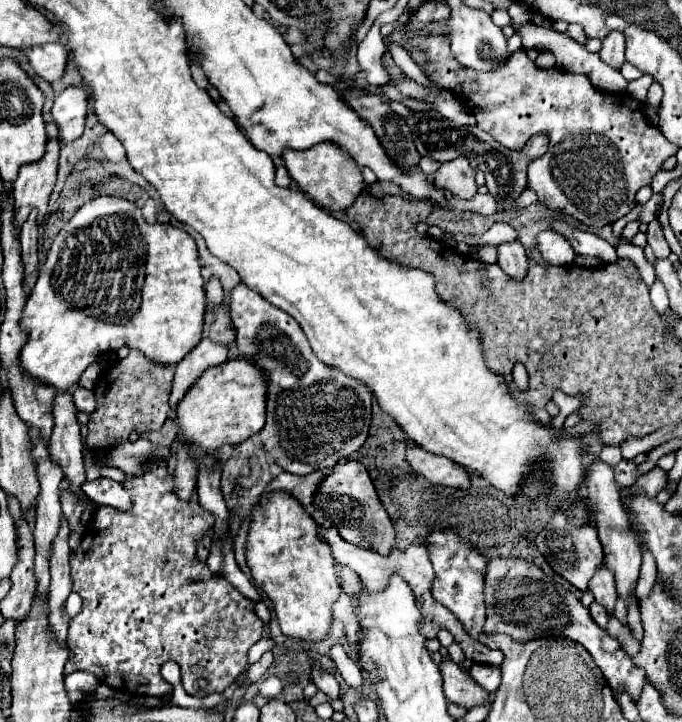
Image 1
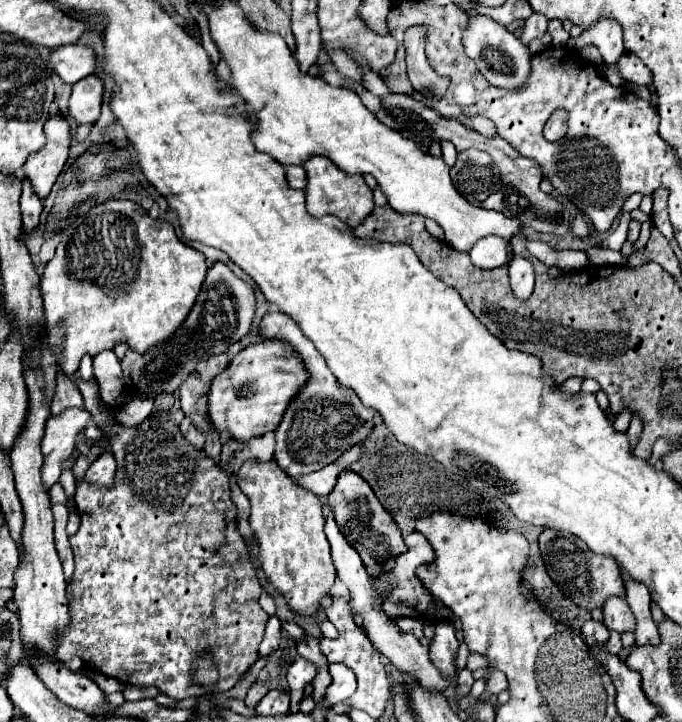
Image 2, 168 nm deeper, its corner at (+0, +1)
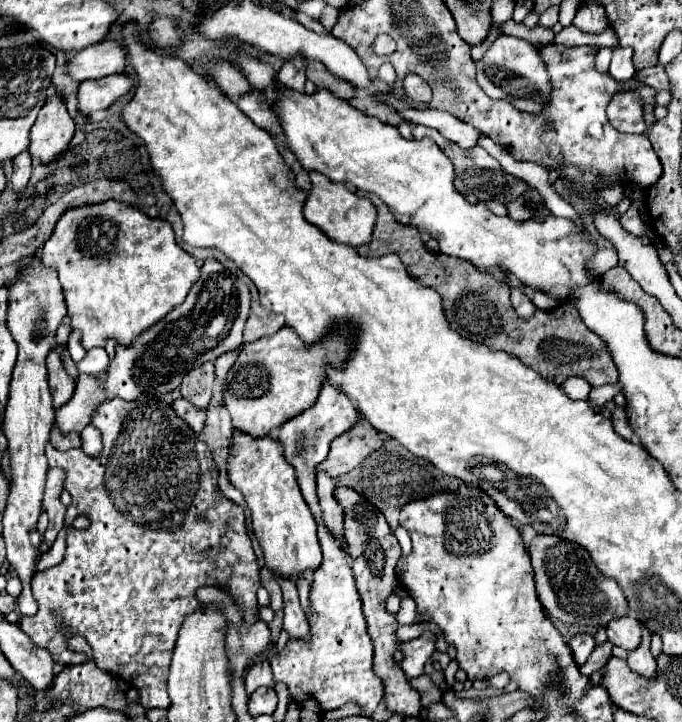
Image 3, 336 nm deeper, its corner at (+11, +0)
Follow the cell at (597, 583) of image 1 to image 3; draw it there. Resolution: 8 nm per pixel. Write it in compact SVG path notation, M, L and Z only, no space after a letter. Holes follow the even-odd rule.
M632 616L616 618L606 626L608 640L624 650L634 650L640 644L640 622Z

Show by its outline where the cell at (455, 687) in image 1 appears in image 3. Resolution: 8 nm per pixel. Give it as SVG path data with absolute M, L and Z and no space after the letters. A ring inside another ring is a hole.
M422 634L410 642L400 642L400 650L404 652L402 668L406 677L417 678L423 674L426 660L436 650L436 636L434 634Z

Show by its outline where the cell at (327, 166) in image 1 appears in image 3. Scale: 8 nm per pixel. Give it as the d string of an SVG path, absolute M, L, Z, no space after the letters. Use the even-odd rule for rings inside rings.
M310 172L310 182L312 182L312 188L304 202L304 218L310 224L318 226L334 242L348 244L354 248L362 246L364 242L368 242L372 238L372 228L376 222L376 206L370 202L370 198L362 198L362 196L350 192L344 184L330 182L320 172Z

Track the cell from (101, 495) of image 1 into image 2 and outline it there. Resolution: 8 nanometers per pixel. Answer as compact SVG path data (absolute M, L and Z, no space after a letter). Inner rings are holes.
M105 451L85 473L85 481L91 485L111 485L115 475L115 459L111 451Z

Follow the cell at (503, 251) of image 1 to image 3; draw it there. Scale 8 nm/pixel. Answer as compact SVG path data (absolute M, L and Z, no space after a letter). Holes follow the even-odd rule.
M516 286L510 288L510 300L512 300L512 306L514 306L514 310L516 310L516 314L520 318L530 318L534 314L534 310L536 310L532 300L520 288L516 288Z

